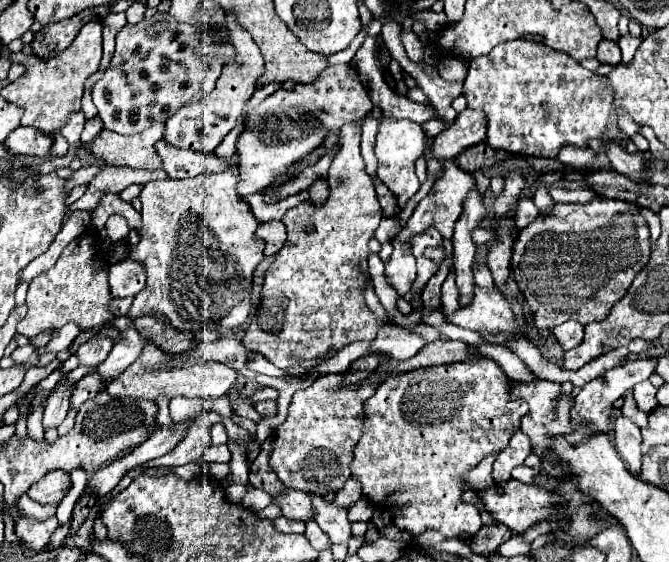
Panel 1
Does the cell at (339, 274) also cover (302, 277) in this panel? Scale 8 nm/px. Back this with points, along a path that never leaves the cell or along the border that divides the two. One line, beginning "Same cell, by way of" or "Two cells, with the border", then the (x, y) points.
Same cell, by way of (313, 266)

